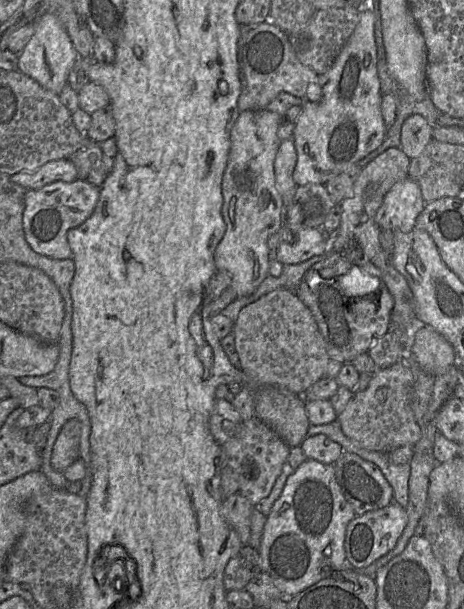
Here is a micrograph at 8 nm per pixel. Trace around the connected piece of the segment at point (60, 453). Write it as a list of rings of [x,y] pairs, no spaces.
[[[77,419],[68,420],[62,427],[53,447],[51,466],[64,471],[79,458],[79,439],[81,425]]]

